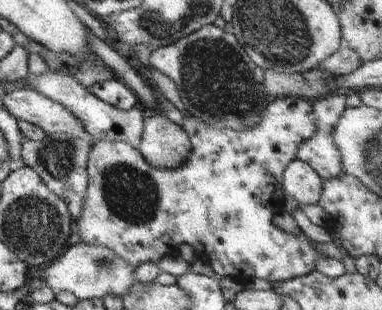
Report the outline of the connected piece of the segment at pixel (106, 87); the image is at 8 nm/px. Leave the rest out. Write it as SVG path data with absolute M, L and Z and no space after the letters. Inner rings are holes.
M119 78L95 83L89 88L95 97L121 110L129 110L140 105L136 94Z

